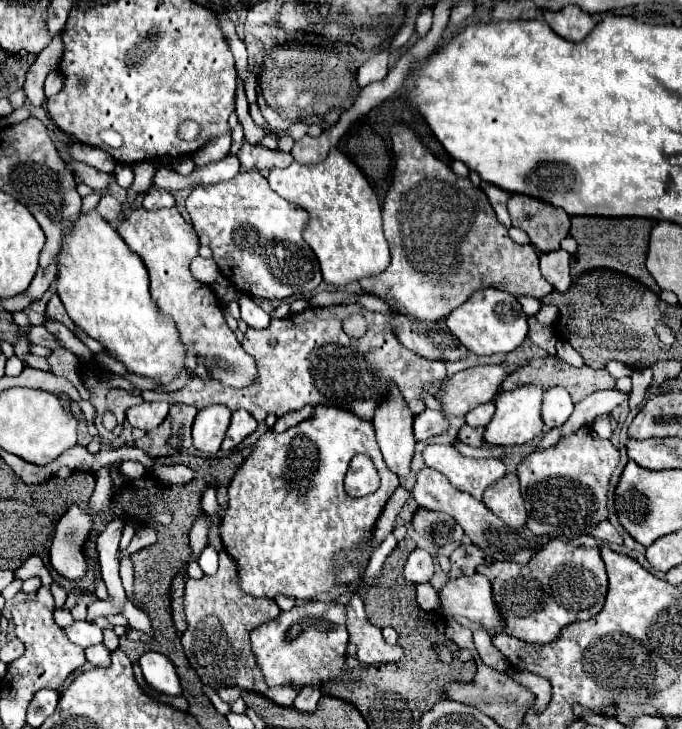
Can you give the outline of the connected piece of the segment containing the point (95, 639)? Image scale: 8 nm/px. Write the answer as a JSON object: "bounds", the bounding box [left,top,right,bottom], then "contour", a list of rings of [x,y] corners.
{"bounds":[65,622,103,648],"contour":[[[73,622],[71,626],[65,628],[65,634],[67,634],[67,638],[69,638],[73,644],[79,644],[79,646],[83,646],[83,648],[103,642],[103,632],[101,632],[101,628],[99,628],[97,624],[93,624],[93,622]]]}

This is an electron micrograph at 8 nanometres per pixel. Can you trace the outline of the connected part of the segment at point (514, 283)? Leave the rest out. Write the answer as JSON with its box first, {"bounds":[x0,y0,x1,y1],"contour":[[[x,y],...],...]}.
{"bounds":[359,126,553,320],"contour":[[[405,126],[389,128],[393,152],[395,152],[395,172],[387,196],[383,200],[383,230],[391,246],[391,264],[383,274],[361,278],[359,284],[367,294],[383,298],[399,314],[417,320],[443,320],[455,306],[461,306],[475,290],[499,288],[513,296],[533,296],[541,298],[553,292],[553,286],[545,282],[539,272],[539,258],[531,244],[517,244],[509,238],[507,228],[499,224],[495,212],[491,210],[489,198],[481,188],[475,188],[469,178],[457,176],[447,164],[437,160],[415,136],[413,130]]]}

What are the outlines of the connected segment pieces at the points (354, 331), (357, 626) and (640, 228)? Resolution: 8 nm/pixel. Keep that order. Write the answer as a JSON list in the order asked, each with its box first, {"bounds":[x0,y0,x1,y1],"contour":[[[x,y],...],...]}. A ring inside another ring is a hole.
[{"bounds":[343,314,367,338],"contour":[[[359,314],[353,315],[344,320],[343,330],[348,336],[359,338],[365,334],[367,330],[367,322],[364,317]]]},{"bounds":[347,594,403,664],"contour":[[[351,594],[351,600],[347,602],[347,630],[349,642],[357,646],[357,658],[363,664],[399,662],[399,658],[403,656],[403,650],[399,646],[383,642],[381,630],[367,620],[359,594]]]},{"bounds":[569,216,659,294],"contour":[[[571,216],[569,234],[577,240],[577,252],[571,254],[571,276],[577,278],[583,270],[611,268],[629,274],[643,282],[649,290],[659,294],[659,286],[645,268],[647,242],[653,220],[649,218],[603,218],[603,216]],[[599,224],[599,226],[597,226]]]}]

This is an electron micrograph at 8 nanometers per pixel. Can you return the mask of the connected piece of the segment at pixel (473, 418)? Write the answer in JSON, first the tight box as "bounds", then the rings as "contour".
{"bounds":[465,402,495,426],"contour":[[[485,402],[483,406],[477,406],[475,410],[471,410],[465,420],[469,426],[487,426],[489,420],[493,418],[493,412],[495,412],[495,404],[493,402]]]}

